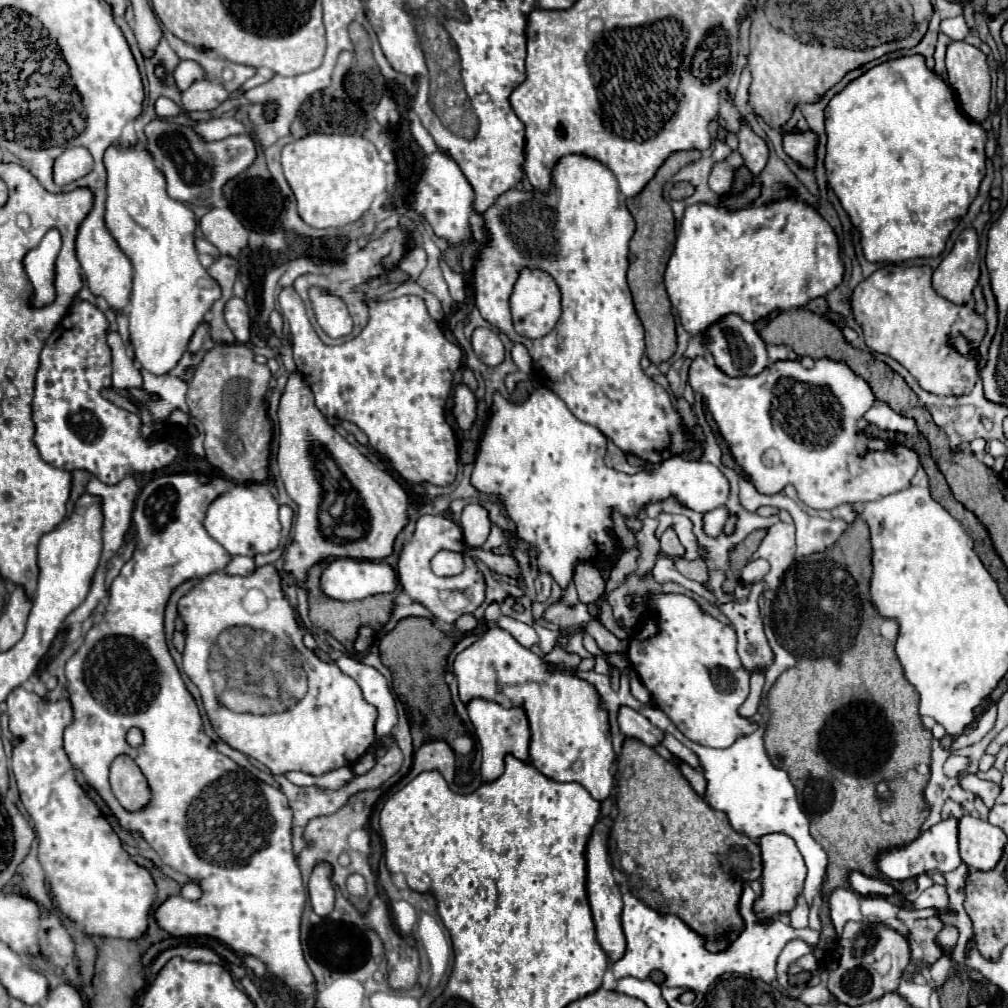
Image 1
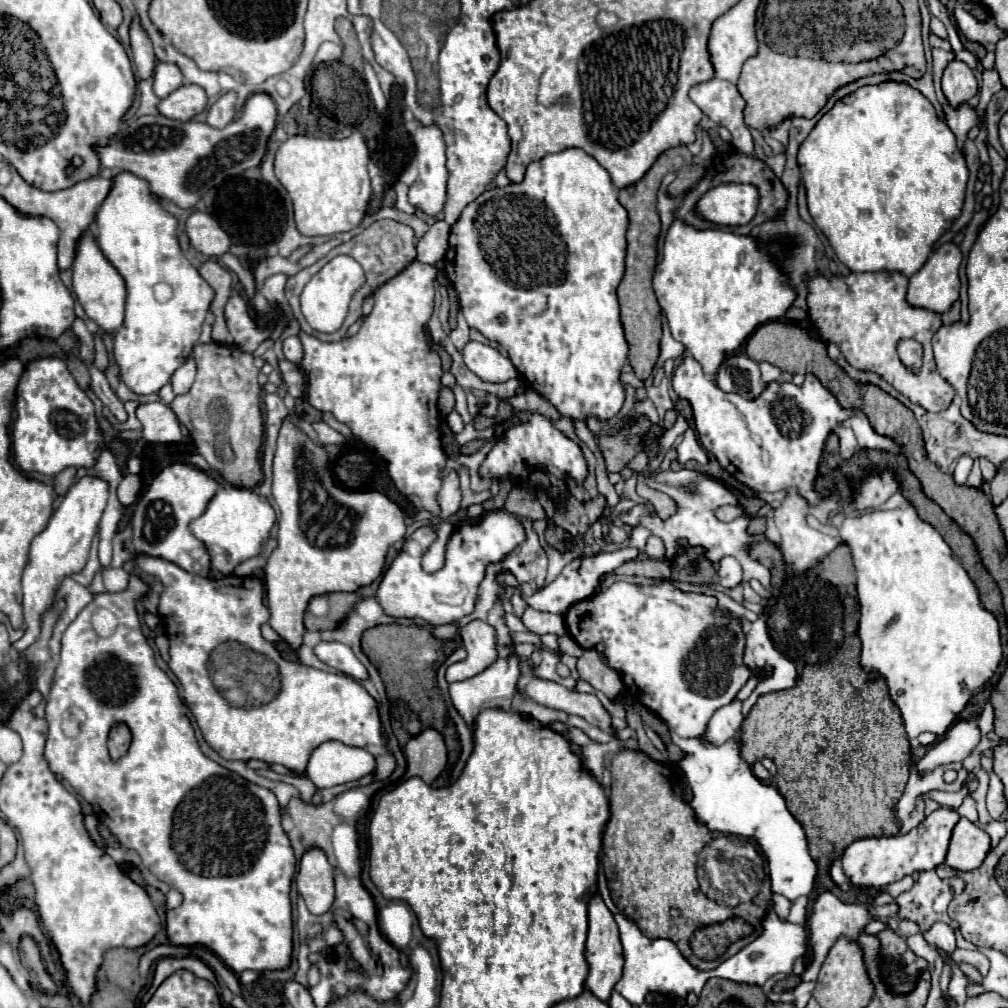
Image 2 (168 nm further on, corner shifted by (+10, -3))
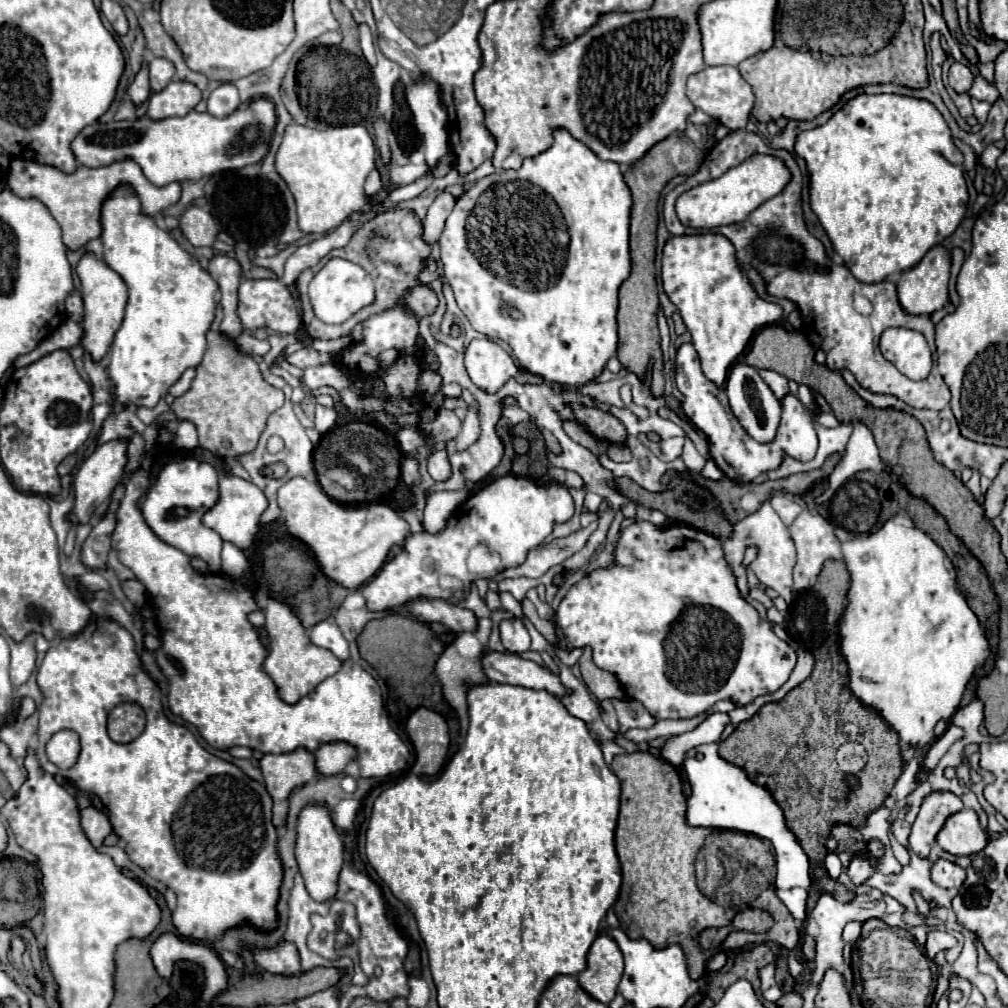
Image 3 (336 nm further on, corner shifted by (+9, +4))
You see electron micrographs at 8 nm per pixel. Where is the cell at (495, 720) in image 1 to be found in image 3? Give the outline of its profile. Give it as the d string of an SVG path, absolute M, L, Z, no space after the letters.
M504 619L500 623L500 639L504 647L512 653L524 653L530 649L530 635L522 619Z

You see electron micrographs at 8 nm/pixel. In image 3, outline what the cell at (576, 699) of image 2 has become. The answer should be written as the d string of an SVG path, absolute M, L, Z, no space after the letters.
M484 651L480 657L480 665L484 675L496 683L510 683L522 685L528 689L546 689L552 695L562 697L566 689L562 687L558 675L542 669L534 661L526 661L514 653L498 653L498 651Z

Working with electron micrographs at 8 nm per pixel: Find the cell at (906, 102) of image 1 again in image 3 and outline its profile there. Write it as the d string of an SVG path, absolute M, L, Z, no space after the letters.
M858 95L852 101L848 101L848 105L844 105L840 111L836 111L828 119L826 125L814 127L810 131L802 131L796 139L796 153L800 157L804 157L808 163L812 211L816 213L820 225L824 227L826 235L830 237L836 253L844 259L844 265L862 283L878 283L878 281L884 281L892 273L902 273L902 271L914 267L926 255L928 249L932 249L934 245L940 245L950 233L954 233L954 229L958 227L958 223L962 221L962 217L966 213L968 189L966 189L964 171L962 171L964 157L956 149L944 117L928 101L920 101L920 99L912 99L912 97L904 97L904 95Z

